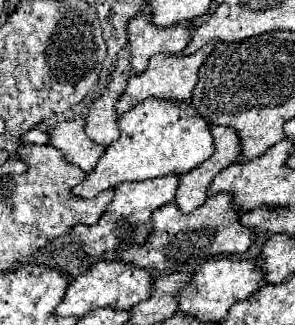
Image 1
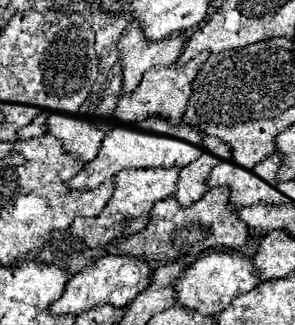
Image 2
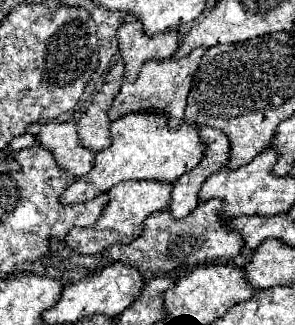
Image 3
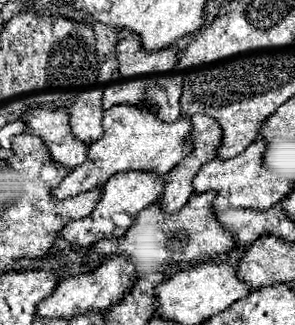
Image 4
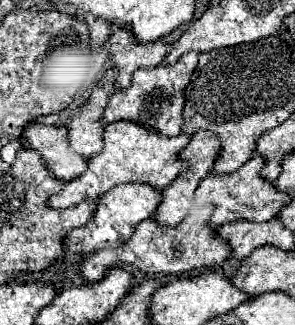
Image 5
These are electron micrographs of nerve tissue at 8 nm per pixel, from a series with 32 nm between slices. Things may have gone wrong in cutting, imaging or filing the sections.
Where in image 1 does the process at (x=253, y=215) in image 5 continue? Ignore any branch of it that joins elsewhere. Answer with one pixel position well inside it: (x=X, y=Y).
(x=269, y=181)

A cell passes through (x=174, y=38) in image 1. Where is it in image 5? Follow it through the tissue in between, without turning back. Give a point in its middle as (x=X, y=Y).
(x=129, y=55)

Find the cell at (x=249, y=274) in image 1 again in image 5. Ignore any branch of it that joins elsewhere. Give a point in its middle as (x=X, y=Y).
(x=184, y=305)

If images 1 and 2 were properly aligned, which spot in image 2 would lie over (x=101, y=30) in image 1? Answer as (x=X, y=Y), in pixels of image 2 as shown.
(x=97, y=43)

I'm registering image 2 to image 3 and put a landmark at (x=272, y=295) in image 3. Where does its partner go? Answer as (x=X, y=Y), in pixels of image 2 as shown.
(x=274, y=289)

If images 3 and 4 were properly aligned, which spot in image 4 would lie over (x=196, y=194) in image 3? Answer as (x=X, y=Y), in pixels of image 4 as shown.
(x=193, y=183)

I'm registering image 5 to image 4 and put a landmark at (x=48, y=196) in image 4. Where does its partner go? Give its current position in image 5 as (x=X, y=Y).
(x=50, y=204)

